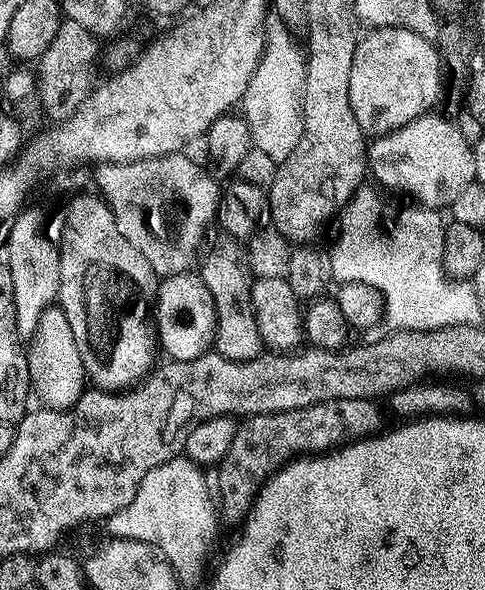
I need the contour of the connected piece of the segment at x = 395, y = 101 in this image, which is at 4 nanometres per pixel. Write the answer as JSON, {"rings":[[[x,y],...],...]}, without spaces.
{"rings":[[[377,28],[358,41],[353,54],[353,71],[349,74],[349,104],[357,118],[357,126],[371,138],[384,136],[417,118],[428,115],[443,92],[443,64],[432,41],[421,38],[413,30]]]}

